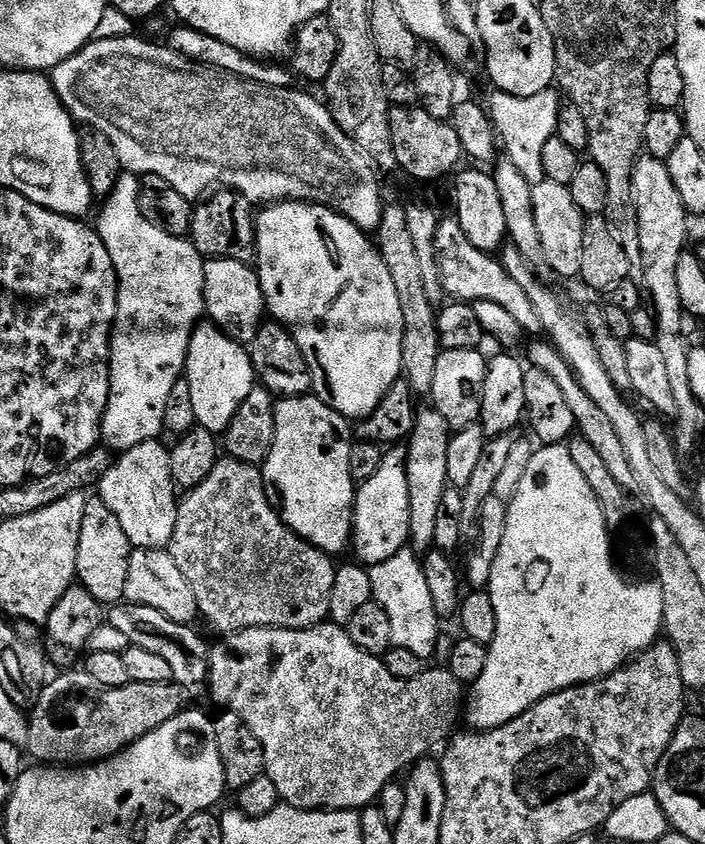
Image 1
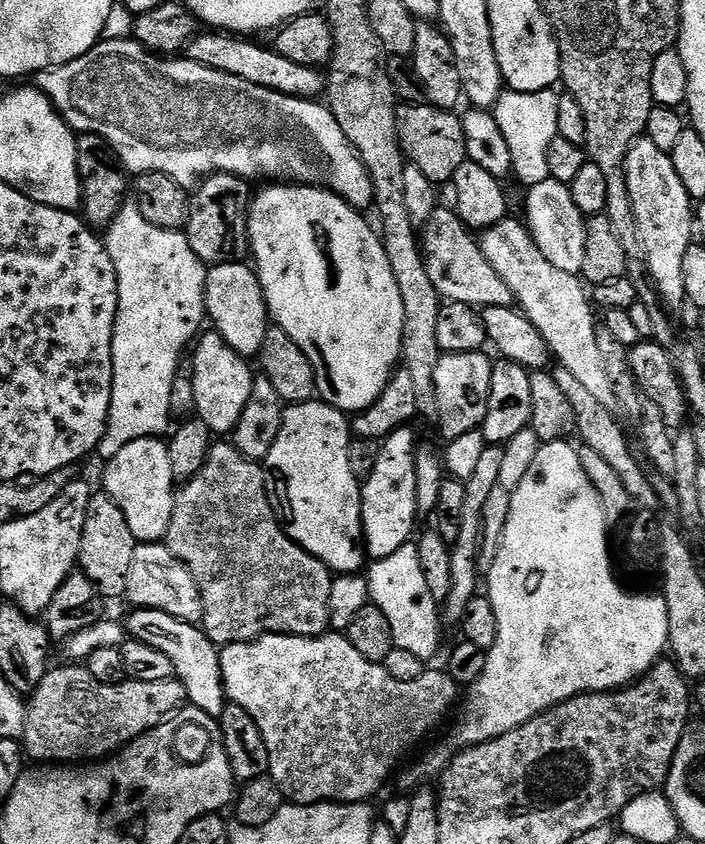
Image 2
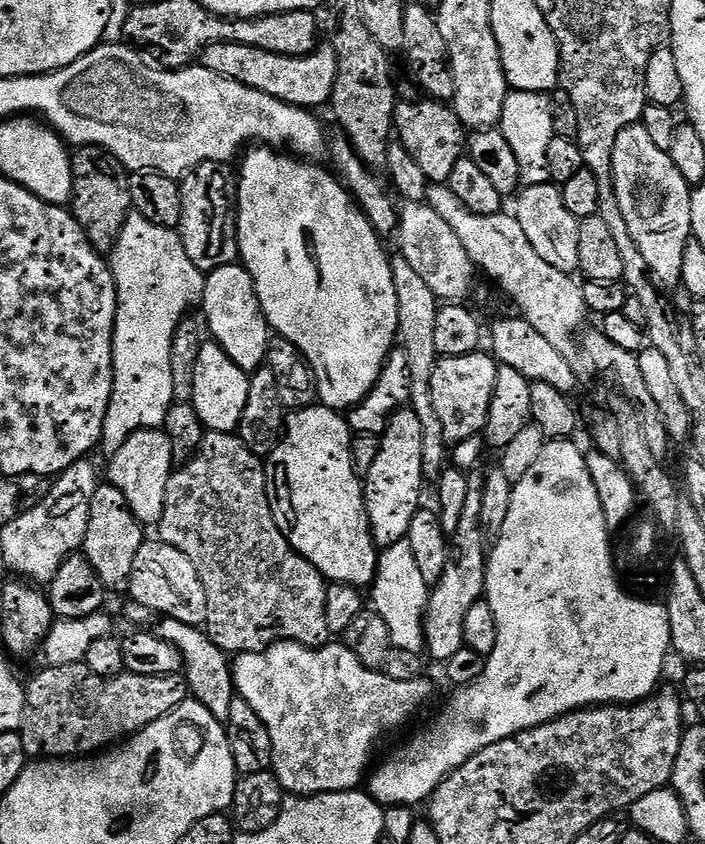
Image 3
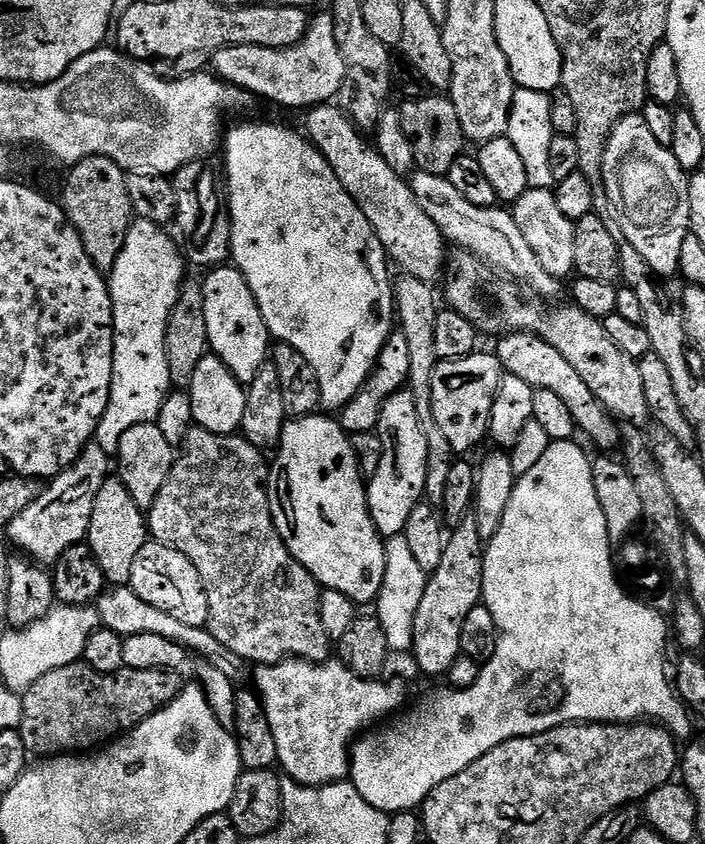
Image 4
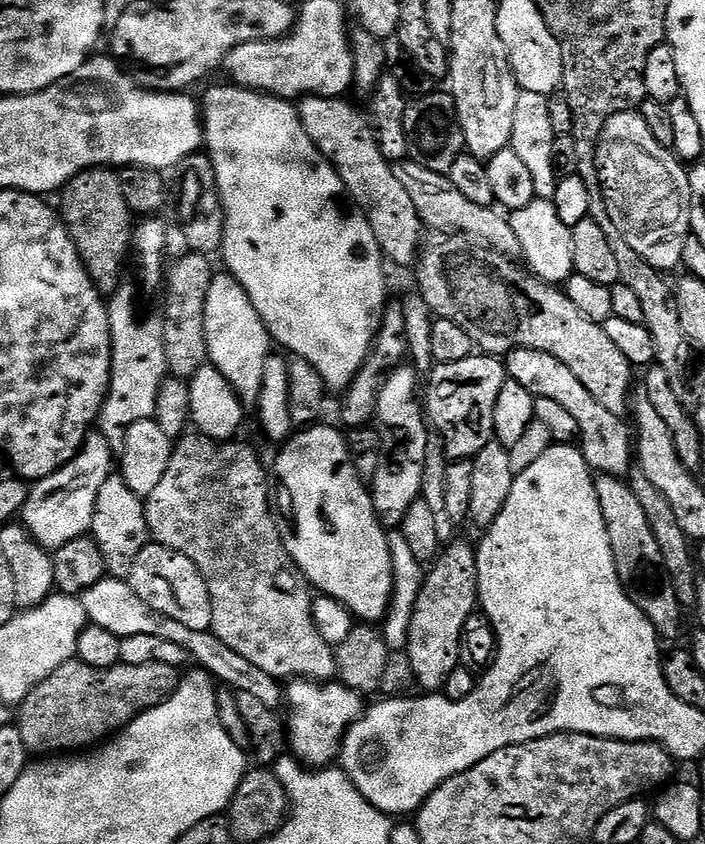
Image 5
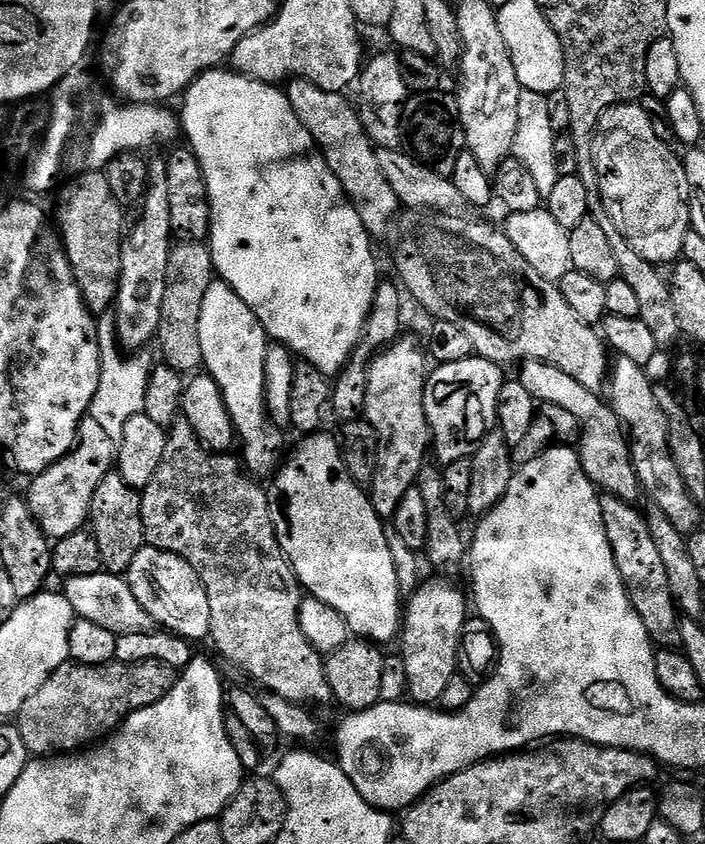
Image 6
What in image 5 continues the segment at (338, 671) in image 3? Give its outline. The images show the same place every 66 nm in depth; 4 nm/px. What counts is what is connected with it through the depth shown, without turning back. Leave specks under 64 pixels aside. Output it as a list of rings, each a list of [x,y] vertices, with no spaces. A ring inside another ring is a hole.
[[[293,679],[286,688],[286,712],[288,708],[286,740],[290,745],[291,755],[313,770],[329,767],[340,755],[340,743],[343,742],[344,735],[348,733],[348,728],[365,711],[366,704],[360,700],[363,700],[361,693],[339,682]]]

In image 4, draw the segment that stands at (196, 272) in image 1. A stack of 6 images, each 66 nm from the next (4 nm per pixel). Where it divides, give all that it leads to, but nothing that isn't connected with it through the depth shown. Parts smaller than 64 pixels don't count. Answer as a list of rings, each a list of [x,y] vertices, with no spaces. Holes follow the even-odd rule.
[[[133,219],[126,234],[126,246],[122,246],[122,254],[118,254],[118,262],[114,262],[112,271],[107,277],[114,314],[114,366],[106,414],[102,414],[94,440],[110,458],[119,453],[122,434],[126,434],[130,426],[154,424],[159,421],[162,402],[166,402],[168,393],[174,388],[170,378],[170,362],[166,358],[166,328],[170,314],[180,298],[180,289],[186,283],[184,277],[186,260],[182,255],[182,248],[180,252],[179,246],[164,232],[167,231],[154,222]]]

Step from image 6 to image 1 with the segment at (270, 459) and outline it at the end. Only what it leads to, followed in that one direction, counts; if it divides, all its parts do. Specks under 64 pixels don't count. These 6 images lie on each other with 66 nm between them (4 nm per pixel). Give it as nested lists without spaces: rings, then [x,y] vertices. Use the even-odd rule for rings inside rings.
[[[240,258],[209,259],[204,266],[204,306],[207,319],[231,340],[251,345],[266,320],[264,291],[255,267],[251,263],[243,264]]]

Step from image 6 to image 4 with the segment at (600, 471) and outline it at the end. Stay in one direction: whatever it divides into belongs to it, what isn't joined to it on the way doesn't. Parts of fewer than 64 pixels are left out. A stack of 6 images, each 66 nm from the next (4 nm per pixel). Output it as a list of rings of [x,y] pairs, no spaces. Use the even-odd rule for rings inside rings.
[[[509,332],[499,337],[497,348],[494,348],[494,355],[499,358],[500,366],[507,375],[514,378],[522,378],[534,390],[551,390],[553,394],[558,394],[566,406],[570,406],[570,414],[574,414],[576,423],[581,433],[585,432],[594,443],[600,447],[599,451],[604,454],[612,454],[621,447],[621,425],[611,412],[607,412],[594,398],[590,386],[578,378],[578,370],[550,346],[540,336],[535,336],[532,332]]]

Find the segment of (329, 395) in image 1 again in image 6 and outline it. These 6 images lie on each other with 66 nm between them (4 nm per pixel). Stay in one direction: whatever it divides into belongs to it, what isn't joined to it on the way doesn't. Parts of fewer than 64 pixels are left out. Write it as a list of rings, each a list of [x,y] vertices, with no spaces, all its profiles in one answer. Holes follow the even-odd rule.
[[[232,70],[224,71],[203,72],[182,96],[182,101],[184,100],[182,132],[183,135],[184,132],[188,135],[187,147],[198,158],[208,187],[208,201],[212,211],[210,247],[215,275],[225,284],[229,284],[238,294],[238,298],[242,298],[242,302],[250,306],[250,310],[254,310],[258,322],[275,343],[283,344],[303,363],[313,364],[318,370],[322,370],[322,374],[335,378],[347,368],[349,360],[360,348],[364,327],[372,312],[376,286],[382,280],[382,276],[376,273],[376,256],[372,253],[373,237],[369,236],[366,226],[362,226],[362,218],[358,218],[358,210],[354,210],[354,206],[348,201],[348,196],[342,190],[342,182],[334,178],[334,170],[330,170],[326,158],[310,138],[306,126],[298,122],[298,114],[294,114],[287,95],[279,87],[263,84]]]

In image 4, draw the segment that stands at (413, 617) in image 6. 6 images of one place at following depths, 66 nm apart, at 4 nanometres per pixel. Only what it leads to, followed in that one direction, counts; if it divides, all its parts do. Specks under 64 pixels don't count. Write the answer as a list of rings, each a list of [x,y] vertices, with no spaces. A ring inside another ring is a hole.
[[[470,514],[459,526],[451,529],[446,554],[442,554],[438,570],[429,575],[422,602],[418,602],[418,614],[414,614],[414,634],[410,649],[425,677],[447,677],[450,666],[454,666],[456,659],[462,655],[460,643],[466,614],[470,614],[470,610],[481,603],[484,595],[485,547],[485,541],[478,534],[475,515]]]

